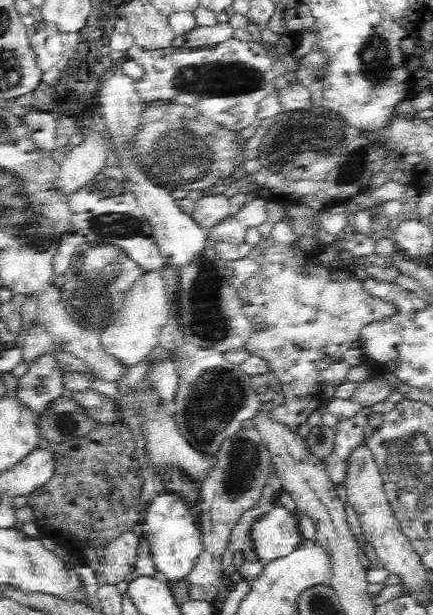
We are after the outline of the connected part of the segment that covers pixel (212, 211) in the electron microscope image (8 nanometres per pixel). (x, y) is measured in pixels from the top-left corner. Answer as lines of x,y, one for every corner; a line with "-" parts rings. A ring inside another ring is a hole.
211,194
196,200
193,219
202,227
211,229
215,224
231,215
231,203
225,194

